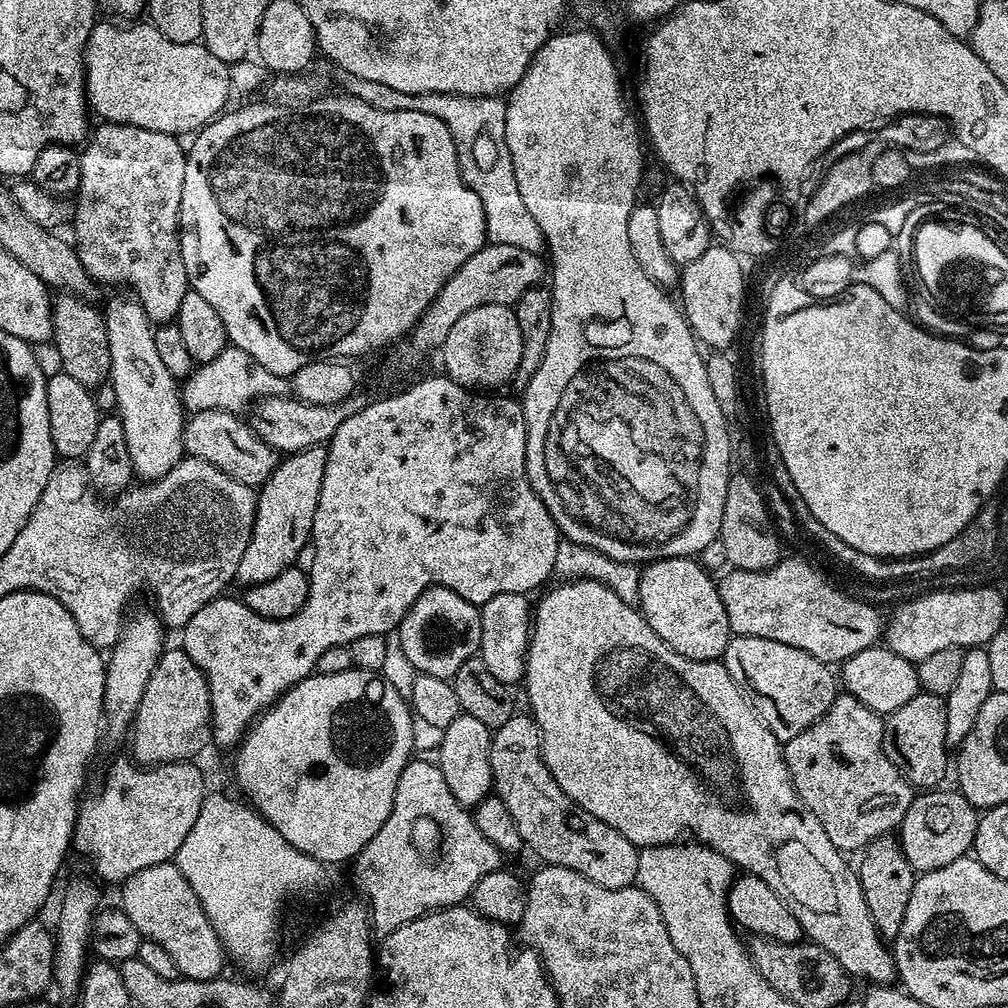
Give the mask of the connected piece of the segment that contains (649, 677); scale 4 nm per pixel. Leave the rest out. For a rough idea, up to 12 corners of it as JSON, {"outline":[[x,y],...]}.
{"outline":[[597,580],[535,601],[540,757],[637,849],[692,831],[849,977],[892,949],[720,660]]}

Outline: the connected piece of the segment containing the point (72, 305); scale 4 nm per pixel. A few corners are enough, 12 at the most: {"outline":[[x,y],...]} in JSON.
{"outline":[[57,295],[52,340],[63,372],[89,390],[109,379],[104,313]]}

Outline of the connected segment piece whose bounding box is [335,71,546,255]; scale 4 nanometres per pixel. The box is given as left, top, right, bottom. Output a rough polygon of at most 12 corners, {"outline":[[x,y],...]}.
{"outline":[[337,71],[374,110],[434,114],[482,198],[488,240],[539,255],[499,96],[406,94]]}

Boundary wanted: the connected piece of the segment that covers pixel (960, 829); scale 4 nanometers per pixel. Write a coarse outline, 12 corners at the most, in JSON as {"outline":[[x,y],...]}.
{"outline":[[921,791],[898,829],[917,874],[973,851],[978,809]]}

